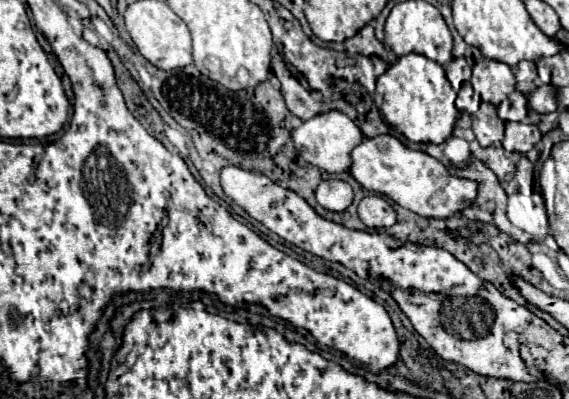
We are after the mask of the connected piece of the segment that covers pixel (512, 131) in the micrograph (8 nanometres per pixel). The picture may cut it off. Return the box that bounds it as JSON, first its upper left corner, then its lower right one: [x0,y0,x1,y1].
[502,122,542,152]

